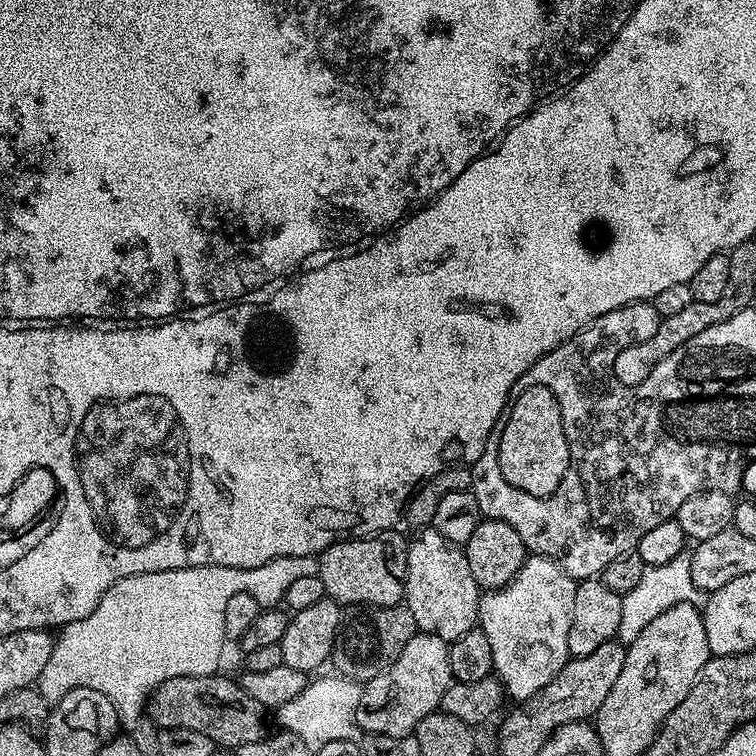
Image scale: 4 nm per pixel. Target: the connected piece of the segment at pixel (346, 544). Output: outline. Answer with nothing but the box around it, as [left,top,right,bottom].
[318,530,409,606]

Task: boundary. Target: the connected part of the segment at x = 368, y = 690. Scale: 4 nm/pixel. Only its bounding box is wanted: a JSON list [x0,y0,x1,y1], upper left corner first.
[356,631,454,741]

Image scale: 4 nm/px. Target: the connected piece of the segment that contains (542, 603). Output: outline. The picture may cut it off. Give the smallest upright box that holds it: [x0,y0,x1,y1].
[478,555,577,702]

